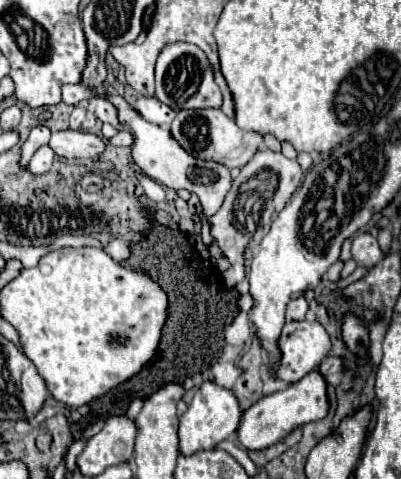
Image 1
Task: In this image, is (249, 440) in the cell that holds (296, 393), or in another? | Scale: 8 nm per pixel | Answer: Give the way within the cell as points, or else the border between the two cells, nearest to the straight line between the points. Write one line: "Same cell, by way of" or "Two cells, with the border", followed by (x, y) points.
Same cell, by way of (291, 407)

